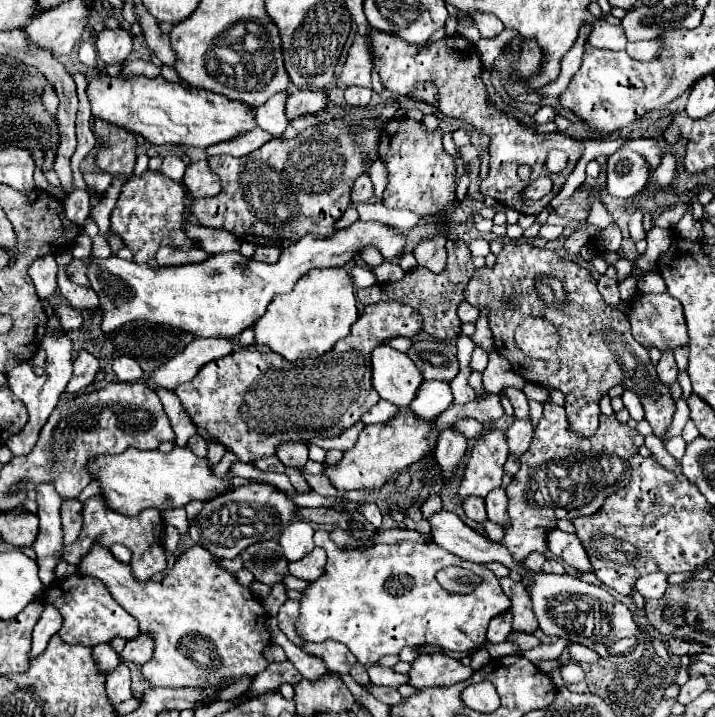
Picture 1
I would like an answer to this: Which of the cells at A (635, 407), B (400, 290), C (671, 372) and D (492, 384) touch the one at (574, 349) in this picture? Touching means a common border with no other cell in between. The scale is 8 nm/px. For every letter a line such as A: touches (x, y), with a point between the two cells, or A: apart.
A: touches (638, 398)
B: touches (468, 283)
C: touches (660, 379)
D: touches (510, 364)

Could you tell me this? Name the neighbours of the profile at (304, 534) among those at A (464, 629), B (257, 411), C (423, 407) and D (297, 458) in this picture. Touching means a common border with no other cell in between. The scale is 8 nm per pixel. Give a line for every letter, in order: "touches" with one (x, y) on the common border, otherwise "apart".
A: touches (312, 539)
B: apart
C: apart
D: apart

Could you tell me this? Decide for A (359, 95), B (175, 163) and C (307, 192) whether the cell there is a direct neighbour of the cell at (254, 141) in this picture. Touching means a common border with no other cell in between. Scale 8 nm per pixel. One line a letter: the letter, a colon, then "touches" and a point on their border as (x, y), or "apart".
A: apart
B: apart
C: touches (241, 155)

